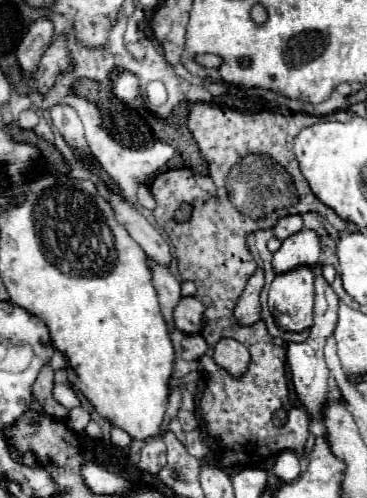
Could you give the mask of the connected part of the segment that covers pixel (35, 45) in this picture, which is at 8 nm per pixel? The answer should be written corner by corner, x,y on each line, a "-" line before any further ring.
41,18
29,28
29,32
25,34
23,42
17,48
17,60
19,60
21,68
23,68
23,72
27,72
27,74
35,72
35,68
39,66
39,58
49,48
51,40
53,40
51,20

